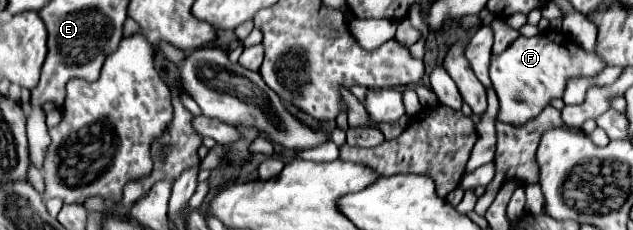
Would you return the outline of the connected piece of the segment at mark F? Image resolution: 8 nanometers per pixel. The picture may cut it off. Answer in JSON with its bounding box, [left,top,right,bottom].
[490,31,606,125]

